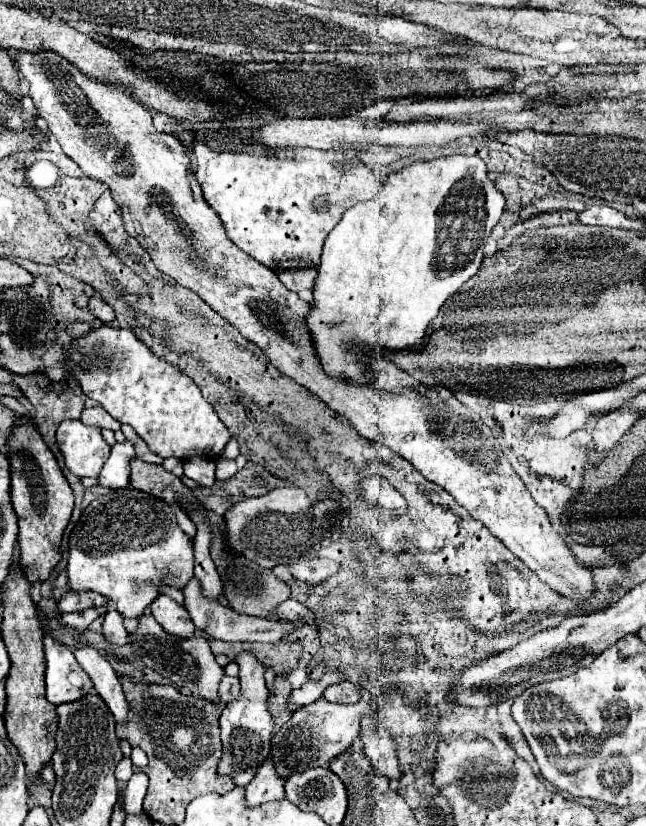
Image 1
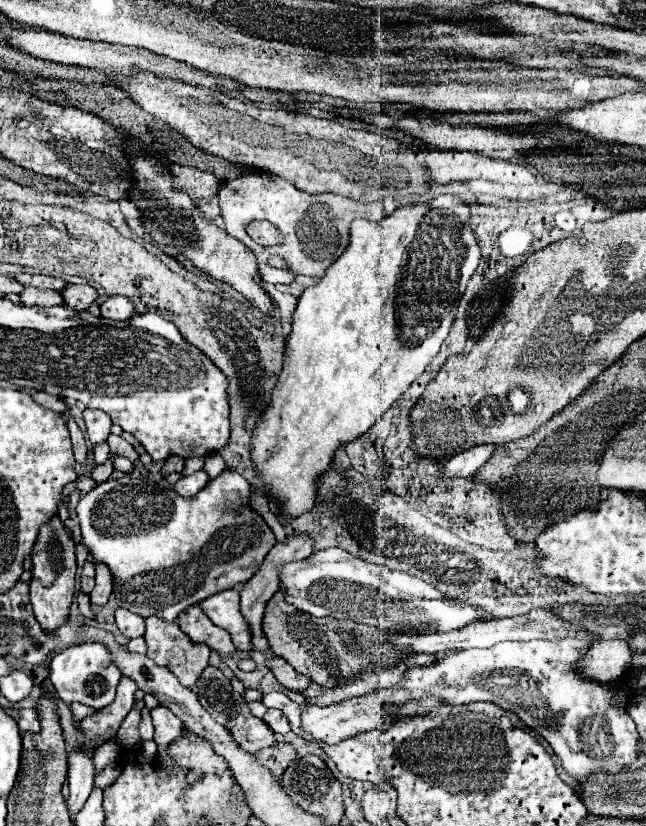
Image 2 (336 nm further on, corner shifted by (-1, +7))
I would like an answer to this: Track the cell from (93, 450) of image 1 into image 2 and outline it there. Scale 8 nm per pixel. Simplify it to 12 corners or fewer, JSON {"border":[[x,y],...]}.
{"border":[[85,410],[91,444],[107,440],[111,418],[103,410]]}

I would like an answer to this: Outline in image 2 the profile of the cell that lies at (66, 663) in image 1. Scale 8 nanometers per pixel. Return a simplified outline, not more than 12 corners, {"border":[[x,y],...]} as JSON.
{"border":[[105,644],[53,656],[57,698],[101,710],[121,670]]}

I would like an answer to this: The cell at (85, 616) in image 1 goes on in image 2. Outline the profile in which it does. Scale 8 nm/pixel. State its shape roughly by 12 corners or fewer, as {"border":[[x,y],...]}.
{"border":[[95,564],[93,604],[105,604],[113,592],[113,576],[105,564]]}

